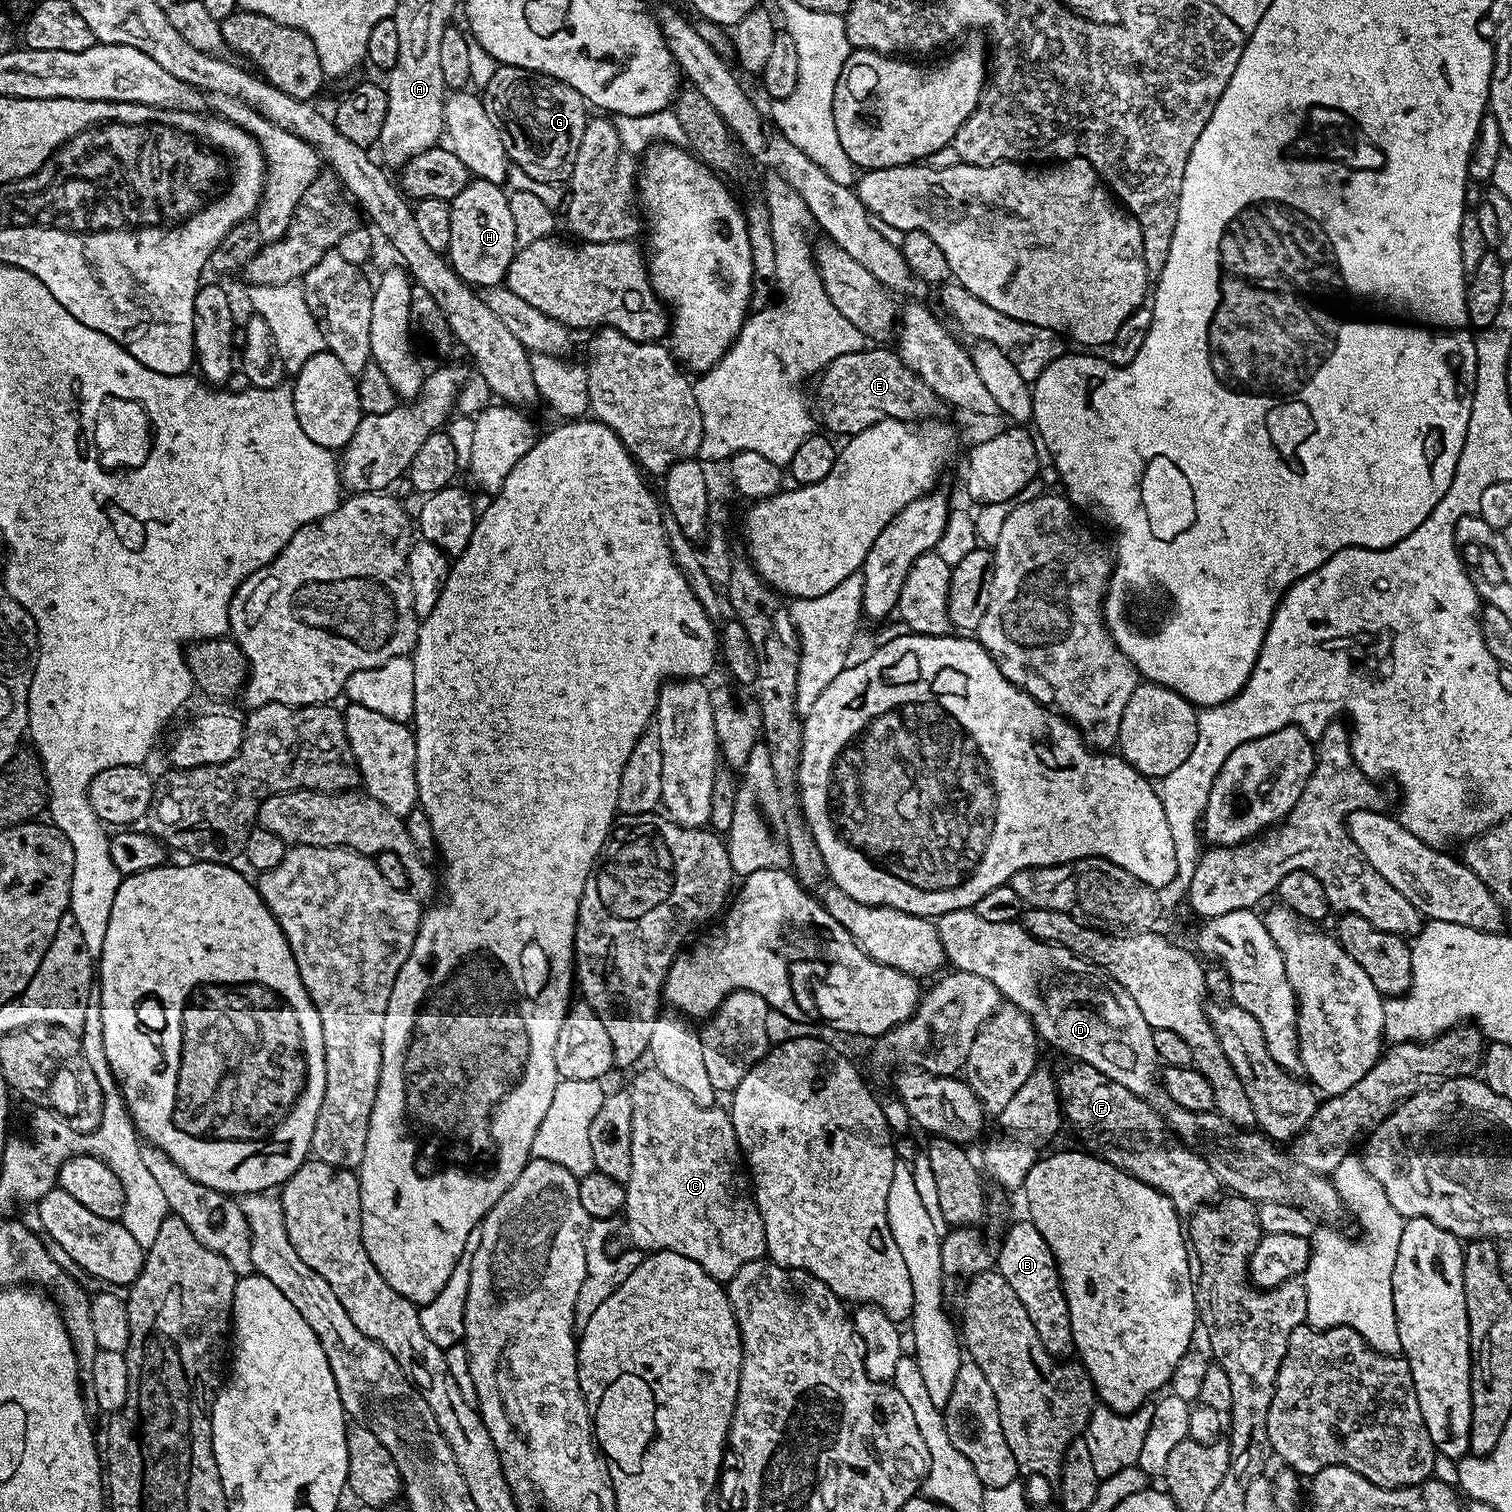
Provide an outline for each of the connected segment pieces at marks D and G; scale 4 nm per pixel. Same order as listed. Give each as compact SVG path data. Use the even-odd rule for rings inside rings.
M970 908L954 910L942 914L935 921L936 933L944 947L944 955L949 965L958 972L978 974L994 982L1005 1001L1021 1008L1036 1027L1036 1035L1041 1041L1053 1044L1060 1052L1073 1056L1073 1061L1094 1066L1106 1078L1114 1078L1126 1086L1135 1096L1144 1096L1144 1080L1148 1080L1161 1067L1162 1061L1154 1050L1154 1030L1142 1018L1138 1002L1122 990L1115 978L1102 968L1076 956L1069 948L1034 938L1020 922L985 922Z
M506 64L497 67L494 78L482 89L482 99L506 137L508 159L515 167L517 164L536 184L571 181L578 146L590 119L589 105L578 90L541 72Z

